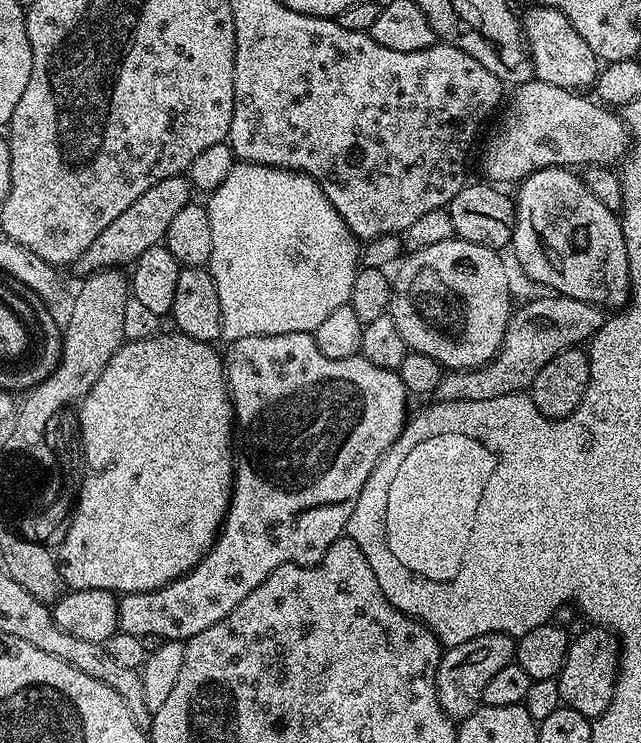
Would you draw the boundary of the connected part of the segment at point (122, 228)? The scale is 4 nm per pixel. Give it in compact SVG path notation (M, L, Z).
M187 175L166 178L166 182L150 186L150 190L146 190L138 202L133 202L123 214L118 214L118 218L114 218L114 222L110 222L110 226L106 226L98 238L94 238L90 250L78 257L74 265L77 277L90 276L104 268L131 265L143 252L150 250L150 246L163 241L166 230L170 230L170 222L174 222L174 217L189 204L192 195L194 189Z

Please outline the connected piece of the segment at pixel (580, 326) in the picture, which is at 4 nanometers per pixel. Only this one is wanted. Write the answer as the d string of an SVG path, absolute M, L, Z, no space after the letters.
M559 294L544 295L548 296L532 300L513 311L508 319L503 346L490 363L470 371L445 373L437 388L437 397L446 401L485 401L501 397L502 394L527 391L538 371L542 370L551 358L564 349L589 341L605 322L605 311L597 304Z

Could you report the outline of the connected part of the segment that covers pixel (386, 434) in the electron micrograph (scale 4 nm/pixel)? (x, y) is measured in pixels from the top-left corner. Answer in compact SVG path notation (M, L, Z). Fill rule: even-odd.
M284 333L238 338L227 345L228 353L223 353L224 377L228 379L228 392L232 395L232 411L234 424L238 429L238 451L234 456L234 475L232 477L232 497L228 503L228 512L224 515L224 527L212 544L212 549L205 554L196 565L184 576L179 576L174 582L162 586L153 592L125 592L119 597L118 618L119 631L141 637L146 634L158 634L158 638L166 640L188 641L194 634L202 634L202 630L210 630L214 622L222 622L250 590L258 590L274 570L283 564L302 564L315 566L330 550L335 540L345 535L350 514L354 514L354 506L358 506L358 494L362 494L362 486L366 486L366 478L376 469L381 456L385 456L394 446L394 442L404 433L404 426L408 412L410 393L404 387L399 371L382 366L374 366L362 355L350 358L326 358L322 350L318 350L318 342L313 333Z

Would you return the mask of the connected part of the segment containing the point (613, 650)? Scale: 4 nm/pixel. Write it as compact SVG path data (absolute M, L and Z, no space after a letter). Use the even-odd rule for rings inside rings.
M588 626L568 645L566 662L555 682L560 691L563 707L578 710L578 714L595 718L610 706L614 690L618 687L616 674L620 666L620 646L615 636L606 628Z

